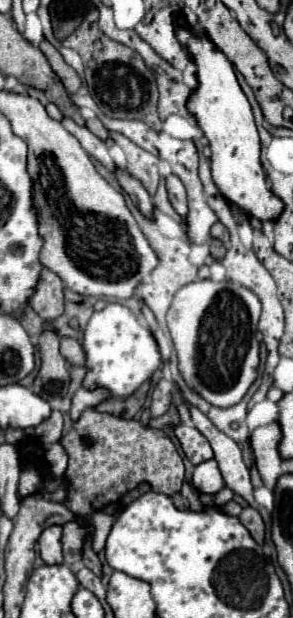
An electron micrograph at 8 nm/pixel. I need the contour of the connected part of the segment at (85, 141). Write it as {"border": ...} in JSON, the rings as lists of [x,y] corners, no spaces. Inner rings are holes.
{"border":[[[64,117],[64,119],[62,119],[62,125],[64,125],[64,129],[66,129],[68,133],[72,133],[72,135],[80,141],[80,145],[88,151],[90,157],[98,159],[108,171],[114,171],[114,169],[116,169],[112,157],[108,155],[108,147],[106,147],[104,141],[100,141],[100,139],[98,139],[94,133],[90,133],[86,127],[76,125],[72,119],[66,119],[66,117]]]}

